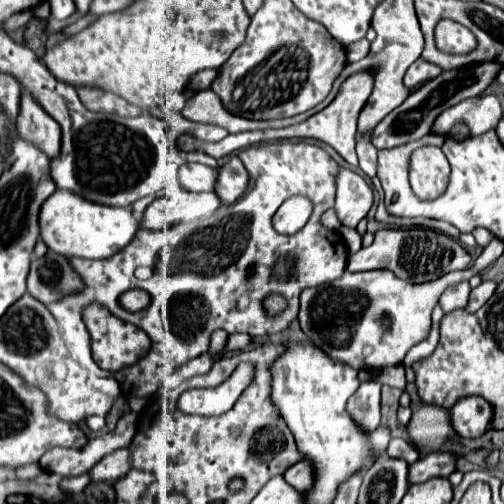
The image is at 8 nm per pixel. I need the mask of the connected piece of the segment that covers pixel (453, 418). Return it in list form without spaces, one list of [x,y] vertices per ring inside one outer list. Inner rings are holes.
[[[480,396],[460,398],[450,408],[450,424],[462,438],[482,436],[492,422],[492,406]]]

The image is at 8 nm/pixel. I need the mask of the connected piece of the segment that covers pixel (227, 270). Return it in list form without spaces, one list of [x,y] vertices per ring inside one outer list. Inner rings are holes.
[[[298,140],[250,146],[240,150],[238,158],[248,170],[248,190],[240,200],[222,206],[210,218],[196,220],[188,226],[156,232],[140,228],[136,238],[120,250],[120,254],[114,254],[108,260],[70,258],[72,268],[84,282],[84,290],[48,304],[72,358],[98,376],[116,378],[124,398],[146,398],[156,394],[166,376],[172,376],[188,360],[208,352],[210,334],[218,328],[228,334],[246,332],[254,338],[286,330],[298,318],[300,292],[304,288],[334,282],[344,274],[348,260],[346,246],[338,232],[326,232],[320,224],[320,216],[334,206],[338,164],[322,148]],[[294,194],[310,198],[314,212],[298,234],[284,236],[272,228],[272,216],[280,204]],[[280,258],[292,262],[294,274],[288,280],[278,280],[274,276],[272,268]],[[140,266],[150,268],[152,276],[146,280],[136,278],[134,272]],[[134,288],[150,294],[150,306],[140,312],[128,312],[120,306],[120,296]],[[272,292],[280,292],[290,304],[290,308],[276,318],[266,316],[262,310],[264,296]],[[242,296],[248,298],[248,306],[238,304]],[[92,302],[100,302],[120,320],[136,324],[150,336],[150,352],[140,362],[118,372],[98,368],[92,360],[90,336],[80,314],[82,308]]]

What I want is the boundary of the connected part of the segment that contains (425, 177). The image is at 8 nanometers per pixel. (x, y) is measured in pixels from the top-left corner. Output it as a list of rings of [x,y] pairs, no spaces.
[[[434,146],[414,150],[408,176],[411,188],[418,198],[436,198],[446,190],[450,176],[450,166],[444,152]]]

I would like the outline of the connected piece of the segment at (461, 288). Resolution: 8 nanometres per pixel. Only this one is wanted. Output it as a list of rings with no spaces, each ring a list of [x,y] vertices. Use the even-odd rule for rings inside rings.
[[[460,282],[458,286],[446,288],[444,294],[440,296],[438,304],[442,306],[444,312],[452,312],[452,310],[458,310],[458,308],[464,308],[468,304],[468,296],[470,296],[470,284]]]

